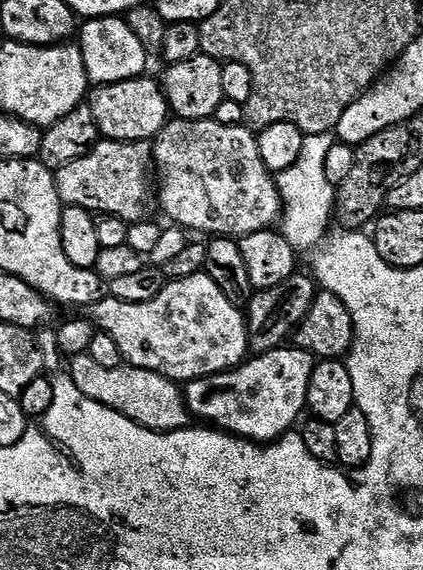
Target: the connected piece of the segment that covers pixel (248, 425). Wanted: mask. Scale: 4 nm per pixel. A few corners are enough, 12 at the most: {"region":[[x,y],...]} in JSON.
{"region":[[271,347],[189,382],[193,412],[273,443],[307,412],[313,353]]}

